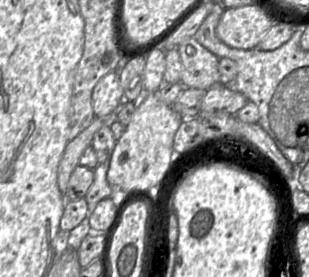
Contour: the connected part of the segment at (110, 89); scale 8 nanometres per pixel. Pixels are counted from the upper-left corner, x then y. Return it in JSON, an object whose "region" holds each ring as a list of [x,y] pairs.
{"region":[[[119,71],[102,77],[93,89],[92,103],[96,117],[111,117],[124,100]]]}

